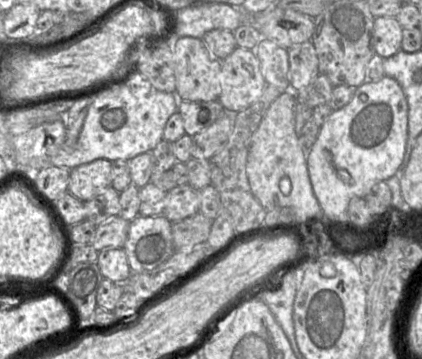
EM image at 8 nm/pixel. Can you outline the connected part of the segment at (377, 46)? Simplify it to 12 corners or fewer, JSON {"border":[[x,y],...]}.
{"border":[[375,17],[374,53],[383,59],[401,49],[395,17]]}

